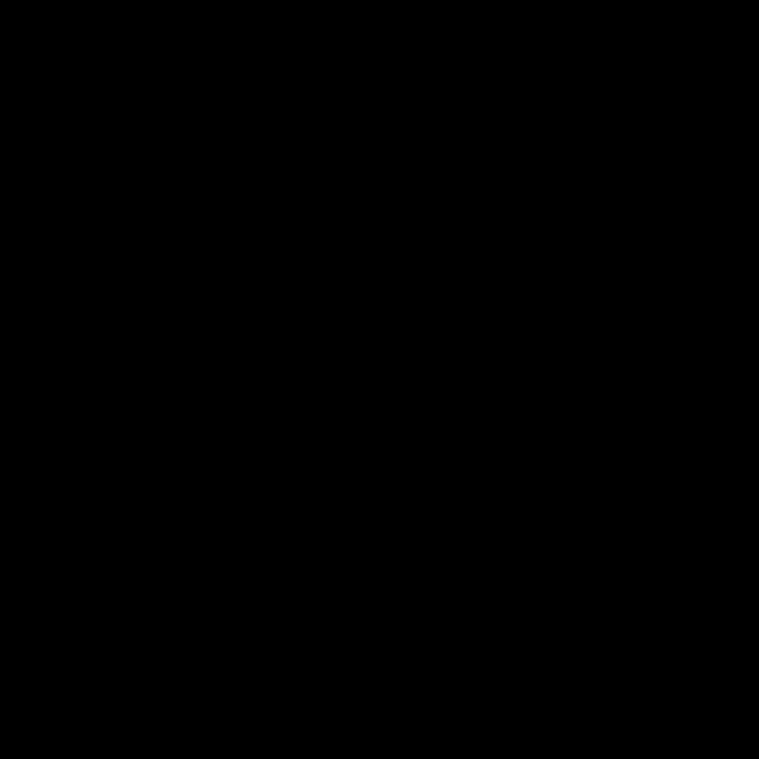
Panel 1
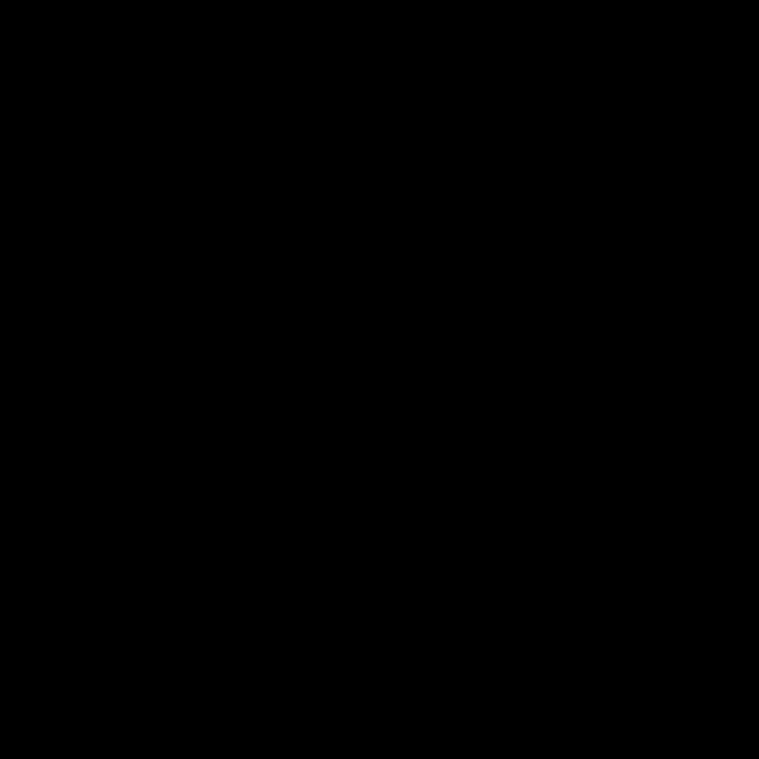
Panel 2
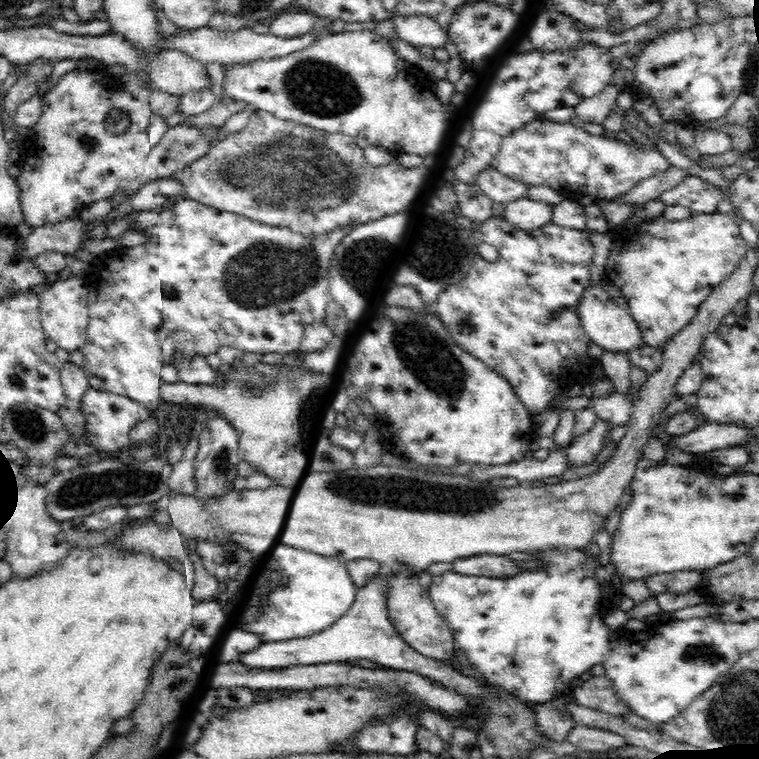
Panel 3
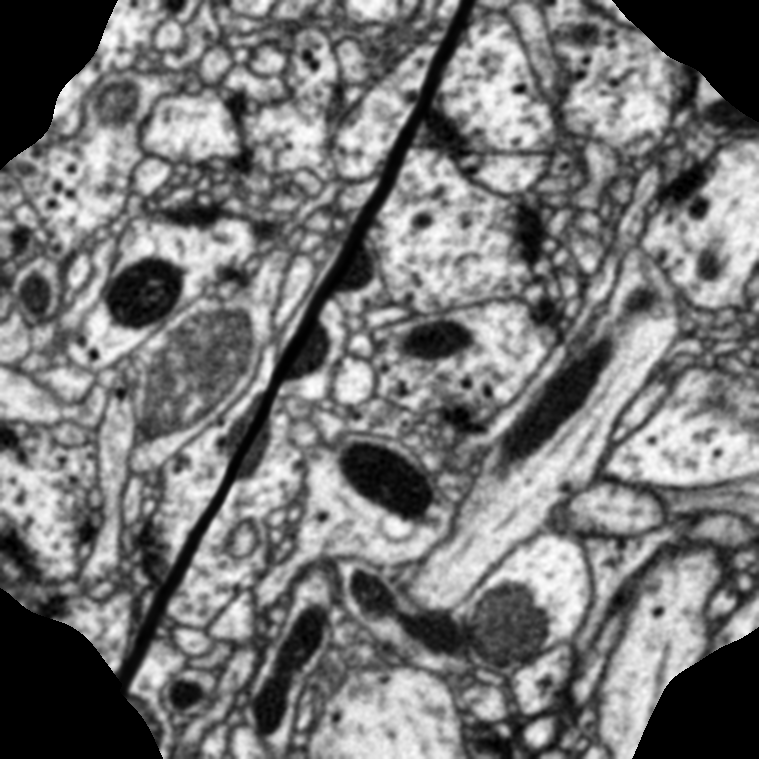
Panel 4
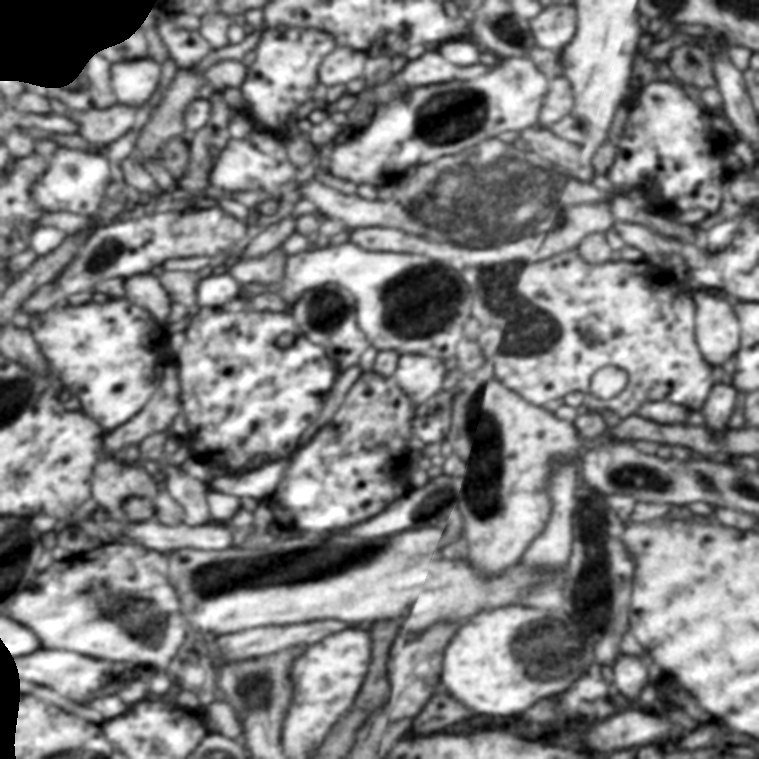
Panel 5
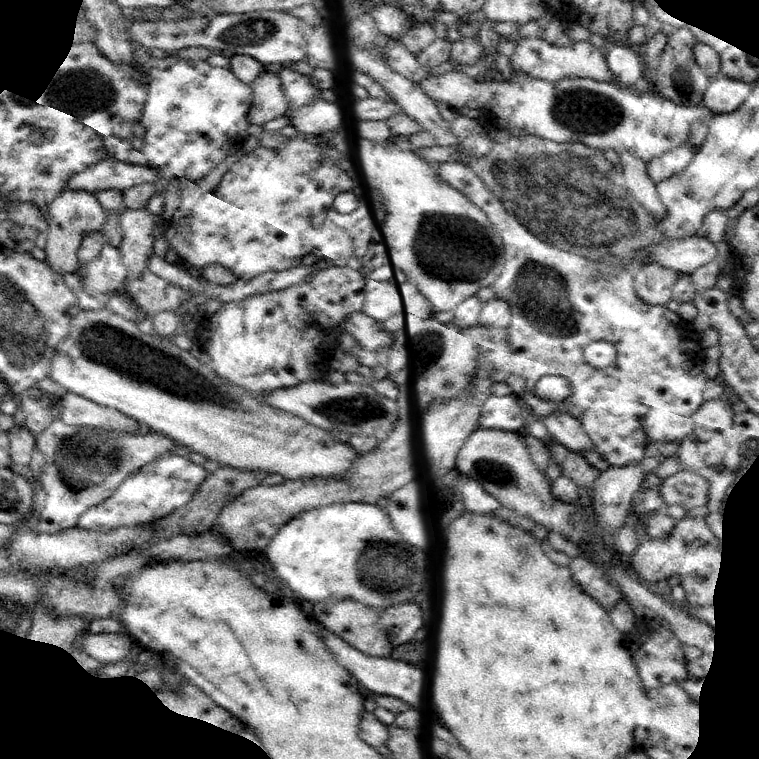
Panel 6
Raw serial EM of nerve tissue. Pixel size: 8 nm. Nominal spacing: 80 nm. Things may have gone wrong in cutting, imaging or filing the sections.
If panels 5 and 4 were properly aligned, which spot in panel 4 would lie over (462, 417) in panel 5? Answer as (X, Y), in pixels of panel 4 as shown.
(377, 438)

